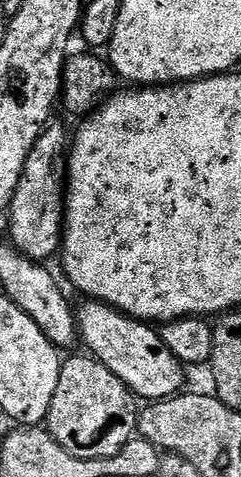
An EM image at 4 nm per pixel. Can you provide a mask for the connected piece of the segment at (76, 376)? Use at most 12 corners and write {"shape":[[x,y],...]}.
{"shape":[[92,355],[66,356],[47,428],[79,459],[119,455],[138,398]]}

